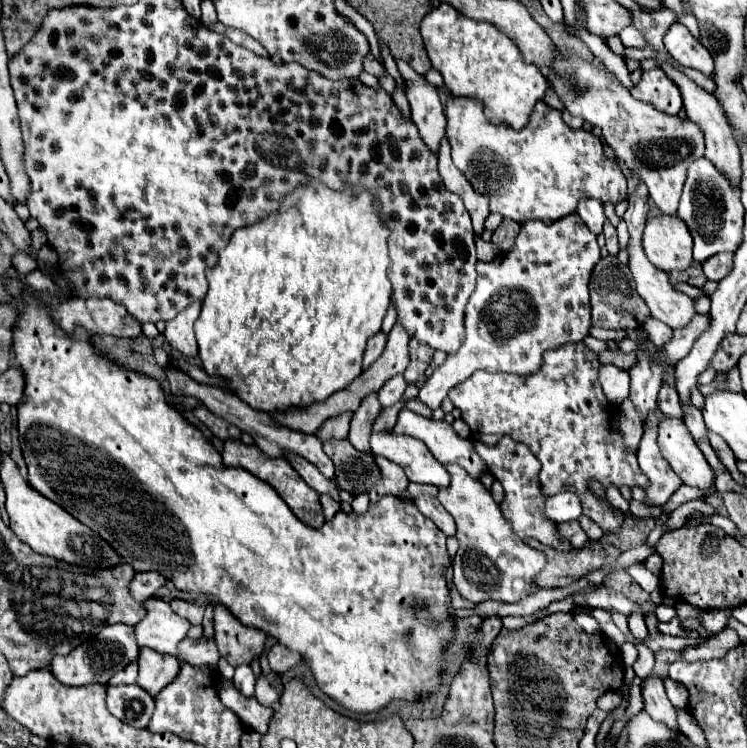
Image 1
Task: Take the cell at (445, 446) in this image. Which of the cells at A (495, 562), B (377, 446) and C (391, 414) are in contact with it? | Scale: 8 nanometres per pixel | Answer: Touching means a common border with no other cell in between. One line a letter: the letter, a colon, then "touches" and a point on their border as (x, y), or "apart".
A: touches (463, 468)
B: touches (423, 444)
C: touches (398, 414)

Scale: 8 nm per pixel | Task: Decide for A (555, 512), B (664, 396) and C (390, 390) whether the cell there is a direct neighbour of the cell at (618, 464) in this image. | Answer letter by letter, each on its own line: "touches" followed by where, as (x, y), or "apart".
A: touches (575, 492)
B: apart
C: apart

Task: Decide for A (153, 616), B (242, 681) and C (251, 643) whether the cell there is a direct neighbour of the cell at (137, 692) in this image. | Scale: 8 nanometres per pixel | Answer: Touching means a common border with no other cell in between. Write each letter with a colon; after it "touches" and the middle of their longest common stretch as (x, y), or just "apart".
A: apart
B: apart
C: apart

